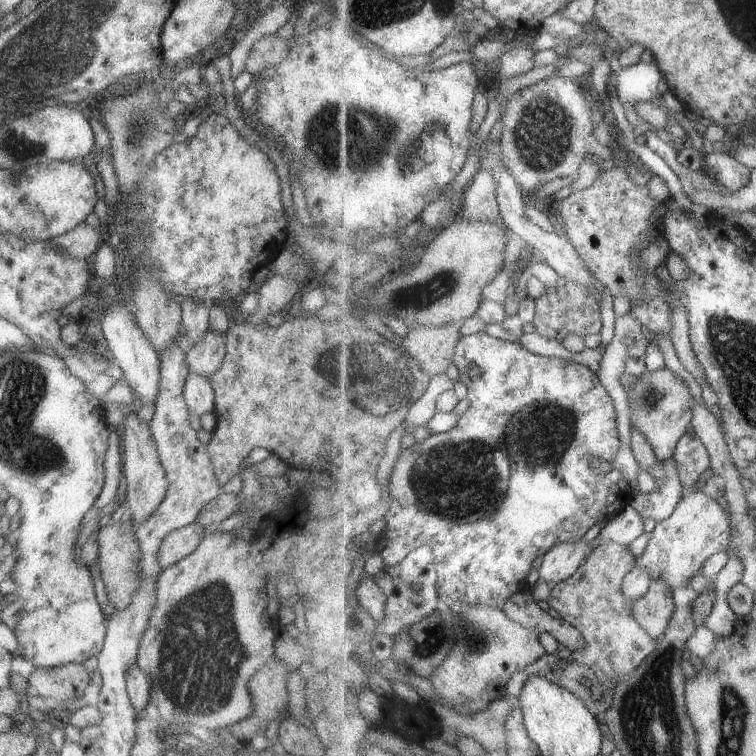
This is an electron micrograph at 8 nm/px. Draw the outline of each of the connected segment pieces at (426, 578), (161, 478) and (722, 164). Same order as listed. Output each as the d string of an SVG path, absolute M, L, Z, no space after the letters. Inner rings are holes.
M432 545L417 548L398 566L374 564L374 570L382 590L388 594L386 620L379 622L379 631L386 636L396 636L407 626L418 624L438 610L438 604L440 604L439 562ZM414 586L417 587L416 590Z
M137 409L124 419L124 464L123 472L128 481L128 494L126 494L126 508L130 520L135 528L140 527L164 500L168 491L168 480L162 467L157 445L152 432L146 423L137 417Z
M717 148L707 156L706 161L713 172L712 176L726 186L728 192L739 192L751 184L752 170L740 164L732 154Z

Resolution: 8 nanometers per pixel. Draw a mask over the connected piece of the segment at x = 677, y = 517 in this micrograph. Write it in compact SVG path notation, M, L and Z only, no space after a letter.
M702 491L684 497L676 512L656 524L649 535L648 546L638 558L637 566L648 568L652 578L664 578L670 590L676 592L688 587L690 580L700 573L704 564L722 550L730 551L732 542L732 525L729 512L722 508L717 499Z

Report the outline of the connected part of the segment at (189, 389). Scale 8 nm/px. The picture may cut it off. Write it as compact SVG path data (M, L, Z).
M190 373L183 389L190 415L202 417L215 411L215 393L208 377Z

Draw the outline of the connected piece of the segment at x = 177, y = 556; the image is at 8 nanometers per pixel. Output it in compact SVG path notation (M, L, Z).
M194 522L167 535L162 540L162 545L157 555L159 564L166 568L189 556L200 545L205 530L206 528L202 525Z

